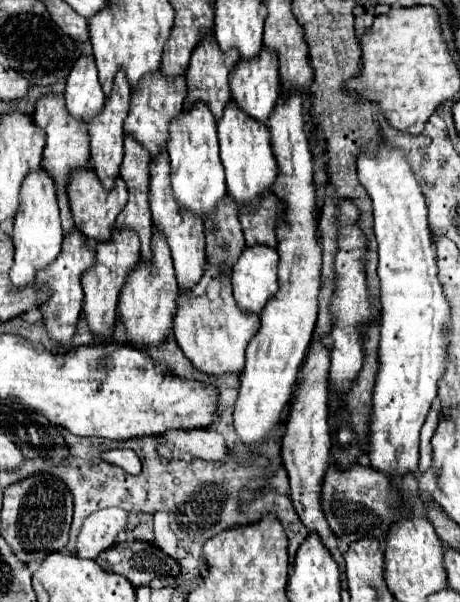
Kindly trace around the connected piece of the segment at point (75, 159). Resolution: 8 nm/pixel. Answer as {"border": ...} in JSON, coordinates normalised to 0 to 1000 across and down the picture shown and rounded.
{"border":[[[102,156],[102,159],[89,159],[80,166],[72,199],[102,223],[102,239],[98,239],[89,276],[107,286],[107,292],[120,302],[141,302],[146,306],[150,286],[159,279],[180,279],[180,276],[193,272],[189,209],[176,209],[176,203],[167,203],[167,196],[150,196],[150,183],[141,183],[141,163],[124,159],[124,156]]]}

